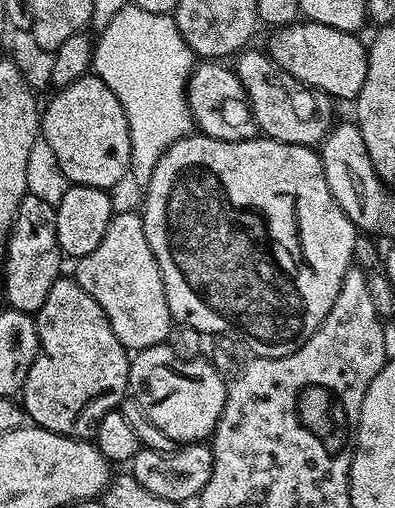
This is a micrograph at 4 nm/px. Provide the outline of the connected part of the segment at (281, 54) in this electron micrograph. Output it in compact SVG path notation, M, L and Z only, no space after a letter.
M308 19L278 28L274 33L277 34L270 39L267 52L275 63L279 63L279 67L283 67L283 71L334 99L355 99L359 95L363 79L367 79L369 55L366 42L361 42L362 38L358 34L339 31L335 27Z

